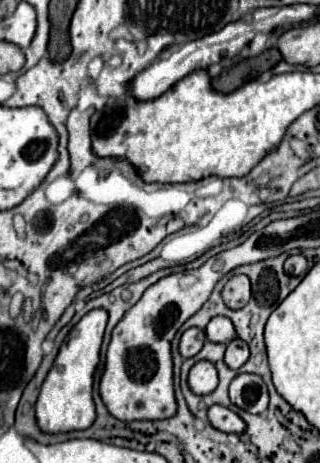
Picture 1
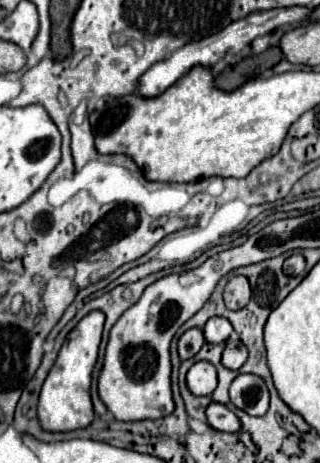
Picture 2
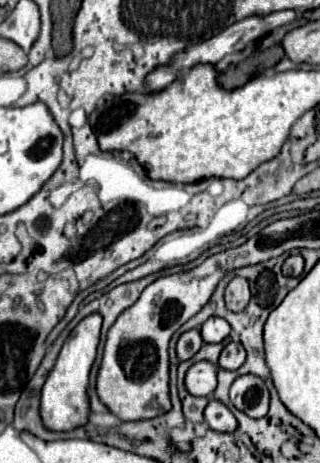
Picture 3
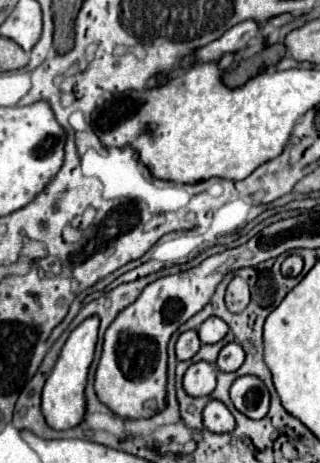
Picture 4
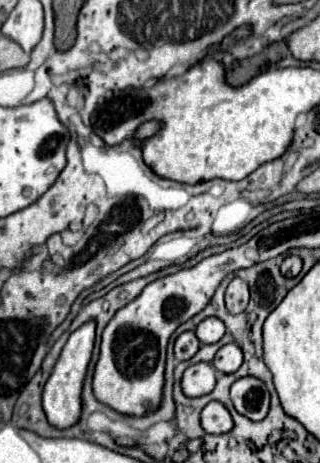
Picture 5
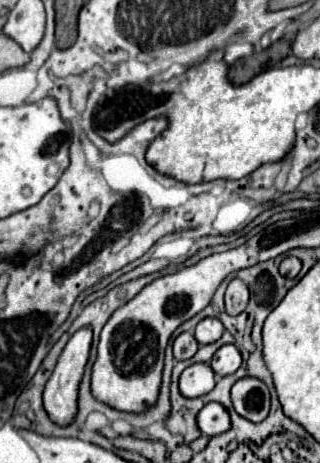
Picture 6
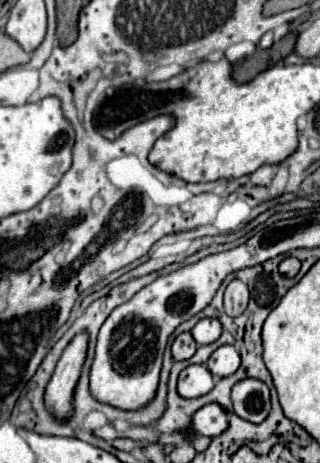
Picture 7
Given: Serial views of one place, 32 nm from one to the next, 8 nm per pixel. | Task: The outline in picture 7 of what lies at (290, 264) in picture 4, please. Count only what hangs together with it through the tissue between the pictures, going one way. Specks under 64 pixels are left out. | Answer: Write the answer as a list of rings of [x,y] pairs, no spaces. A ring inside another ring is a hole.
[[[288,256],[280,262],[280,274],[286,278],[294,278],[300,272],[300,260],[294,256]]]

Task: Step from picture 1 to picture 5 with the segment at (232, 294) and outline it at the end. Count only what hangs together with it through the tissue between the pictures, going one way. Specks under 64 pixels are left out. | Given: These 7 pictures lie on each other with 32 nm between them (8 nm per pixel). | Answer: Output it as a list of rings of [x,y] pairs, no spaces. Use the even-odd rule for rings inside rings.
[[[238,276],[228,284],[226,288],[226,308],[230,314],[240,314],[242,310],[246,310],[250,300],[250,292],[248,286],[244,284],[244,280],[240,280]]]

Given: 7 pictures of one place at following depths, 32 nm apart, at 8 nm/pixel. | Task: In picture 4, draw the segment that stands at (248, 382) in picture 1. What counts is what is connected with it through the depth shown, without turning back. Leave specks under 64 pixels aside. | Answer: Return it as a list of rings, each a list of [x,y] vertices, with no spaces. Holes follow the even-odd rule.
[[[240,376],[234,380],[230,388],[230,398],[236,410],[246,414],[248,418],[264,418],[268,414],[270,394],[266,384],[258,376]]]

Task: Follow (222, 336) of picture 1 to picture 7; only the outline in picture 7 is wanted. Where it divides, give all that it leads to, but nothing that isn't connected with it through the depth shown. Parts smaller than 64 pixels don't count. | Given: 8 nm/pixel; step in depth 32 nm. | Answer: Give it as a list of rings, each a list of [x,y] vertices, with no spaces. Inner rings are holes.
[[[204,318],[200,320],[194,330],[192,330],[192,336],[194,340],[202,346],[202,344],[212,344],[220,338],[222,334],[222,324],[216,320],[216,318]]]

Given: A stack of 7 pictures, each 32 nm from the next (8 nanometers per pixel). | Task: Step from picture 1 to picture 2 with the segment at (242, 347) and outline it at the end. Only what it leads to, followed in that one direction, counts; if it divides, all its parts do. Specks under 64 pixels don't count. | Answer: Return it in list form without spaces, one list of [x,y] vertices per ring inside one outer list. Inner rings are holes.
[[[238,338],[228,340],[226,350],[222,354],[222,364],[230,370],[238,370],[246,360],[248,360],[248,348],[244,348],[244,344]]]

